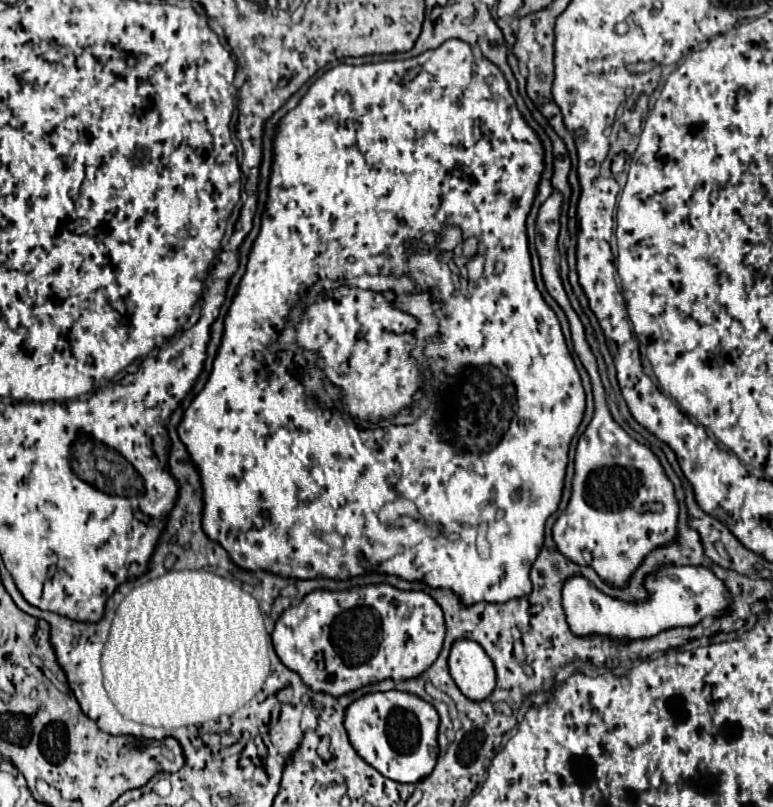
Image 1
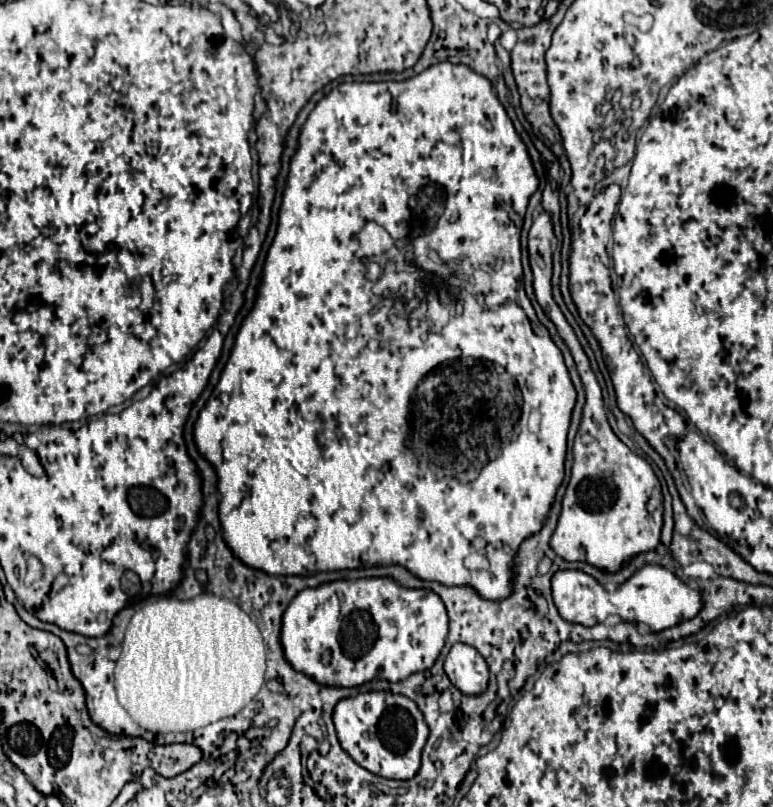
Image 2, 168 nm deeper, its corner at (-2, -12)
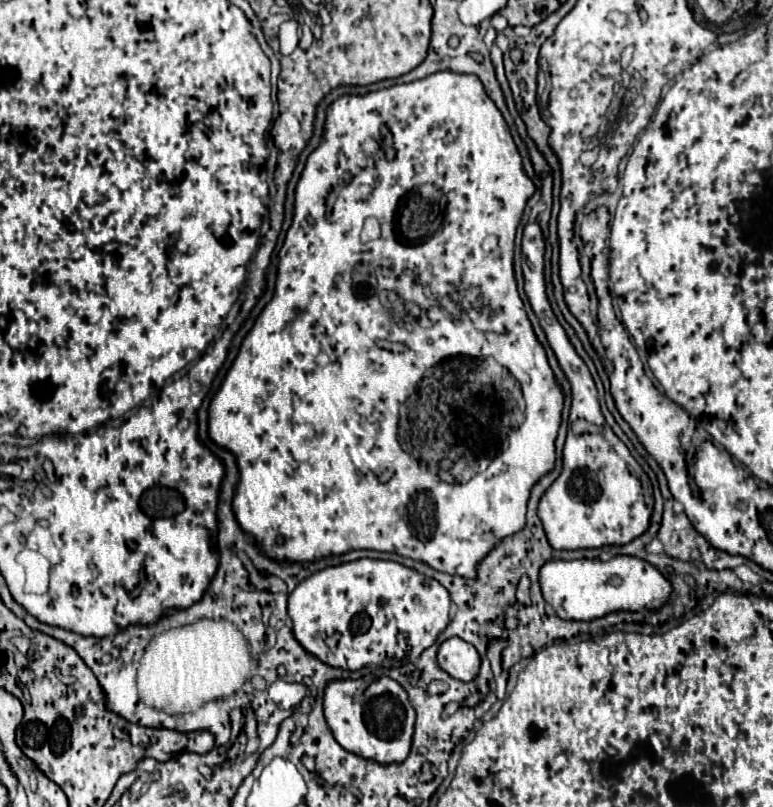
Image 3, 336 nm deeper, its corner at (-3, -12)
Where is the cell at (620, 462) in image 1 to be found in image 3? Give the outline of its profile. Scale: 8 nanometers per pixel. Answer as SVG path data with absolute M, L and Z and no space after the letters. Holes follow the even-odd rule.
M531 222L523 230L521 268L523 278L533 282L525 282L523 288L535 316L539 318L547 342L553 348L557 362L571 384L571 414L569 414L569 432L563 448L563 470L559 478L541 496L537 514L543 522L549 544L557 550L601 548L603 544L627 544L633 538L641 536L649 526L649 518L653 512L651 500L645 500L645 488L649 488L649 480L643 474L641 466L631 456L629 448L615 436L615 432L605 422L599 408L595 382L549 306L545 294L543 256L545 256L545 240L541 228L539 224ZM525 256L529 258L529 262L533 262L533 266L525 266ZM527 270L533 270L533 274L527 274ZM585 472L593 472L593 476L587 478Z

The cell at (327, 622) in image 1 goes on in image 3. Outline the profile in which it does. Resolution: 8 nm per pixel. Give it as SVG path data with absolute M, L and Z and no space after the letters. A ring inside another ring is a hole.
M361 558L355 562L329 566L299 582L297 588L289 594L289 618L301 646L309 654L321 656L325 664L345 670L359 670L361 666L369 664L379 666L383 664L385 656L395 658L395 666L405 664L405 660L417 658L435 642L439 632L447 628L449 610L451 596L437 580L427 578L417 570L393 560Z

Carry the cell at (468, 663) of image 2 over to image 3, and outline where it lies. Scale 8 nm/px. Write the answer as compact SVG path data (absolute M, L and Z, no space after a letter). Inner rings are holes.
M453 636L445 642L441 642L439 652L437 652L437 662L453 678L469 682L477 676L481 658L469 642Z

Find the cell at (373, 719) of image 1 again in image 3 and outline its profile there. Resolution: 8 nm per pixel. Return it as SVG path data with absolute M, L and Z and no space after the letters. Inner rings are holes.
M389 676L331 680L323 696L323 712L335 740L349 752L381 764L403 762L411 750L415 710L407 692Z

